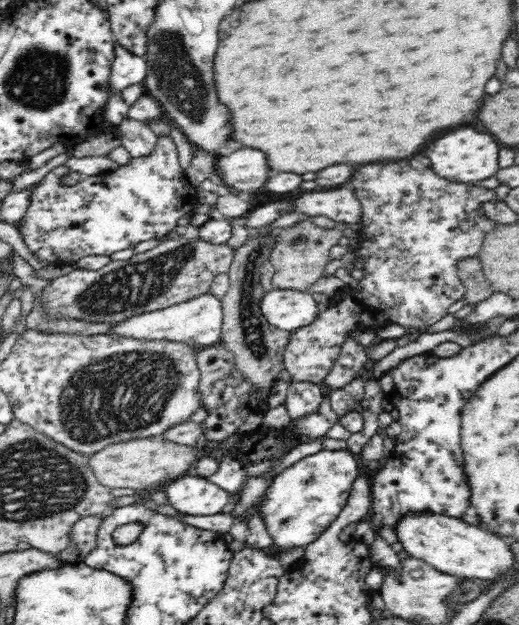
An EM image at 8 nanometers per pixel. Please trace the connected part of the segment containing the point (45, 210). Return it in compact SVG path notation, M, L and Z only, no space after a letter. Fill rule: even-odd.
M159 137L151 154L132 157L130 163L114 171L87 176L75 186L63 187L59 179L69 171L67 165L59 165L32 187L29 206L16 226L29 254L47 265L77 263L87 256L110 256L121 250L135 249L141 242L164 240L173 235L179 220L191 211L194 203L195 183L181 167L173 139Z

